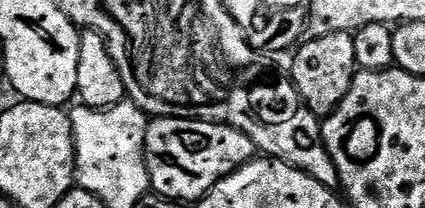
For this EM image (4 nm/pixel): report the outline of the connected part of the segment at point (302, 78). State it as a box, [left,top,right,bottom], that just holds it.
[291,31,358,117]

